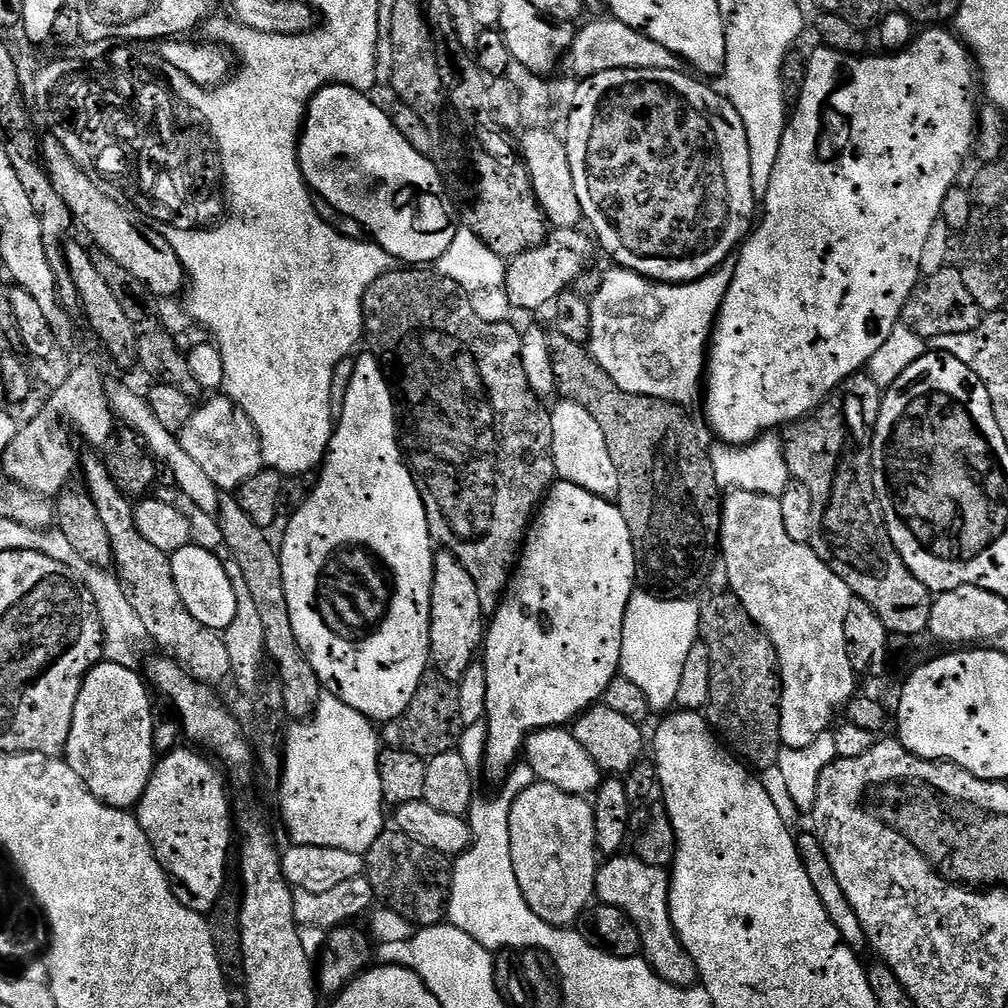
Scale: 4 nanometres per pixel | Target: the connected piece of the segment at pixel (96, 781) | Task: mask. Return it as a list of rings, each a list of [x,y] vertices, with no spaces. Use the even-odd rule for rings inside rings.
[[[104,660],[95,664],[84,675],[84,681],[78,694],[78,702],[74,702],[74,722],[70,726],[70,738],[64,748],[66,762],[78,778],[106,806],[132,810],[139,805],[142,794],[152,777],[152,769],[158,759],[158,753],[152,746],[152,717],[154,707],[148,697],[149,685],[143,675],[139,676],[136,668],[118,666],[114,662]]]

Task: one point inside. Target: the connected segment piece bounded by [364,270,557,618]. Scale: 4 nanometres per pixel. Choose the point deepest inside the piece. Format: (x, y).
(478, 443)

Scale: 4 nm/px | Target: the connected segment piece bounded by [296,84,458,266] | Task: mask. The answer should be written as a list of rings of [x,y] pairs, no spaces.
[[[329,84],[328,87],[321,90],[321,92],[308,103],[308,112],[304,116],[304,126],[300,130],[300,145],[296,148],[298,162],[300,163],[304,180],[308,183],[309,189],[311,189],[319,199],[321,196],[334,211],[340,212],[336,214],[349,220],[356,220],[360,223],[365,233],[367,233],[375,243],[379,244],[381,248],[385,248],[393,261],[400,262],[400,260],[405,260],[405,262],[408,263],[405,265],[408,266],[435,265],[436,261],[442,258],[442,254],[446,254],[446,250],[450,250],[450,242],[454,242],[458,231],[458,224],[454,219],[454,208],[450,203],[450,192],[446,187],[446,181],[444,177],[441,176],[440,169],[436,167],[435,163],[433,163],[429,157],[424,156],[418,150],[414,150],[414,146],[410,146],[410,142],[406,142],[406,138],[402,138],[402,134],[398,134],[391,115],[389,115],[387,111],[384,113],[383,110],[371,100],[372,98],[371,95],[357,92],[356,89],[350,87],[349,84]]]

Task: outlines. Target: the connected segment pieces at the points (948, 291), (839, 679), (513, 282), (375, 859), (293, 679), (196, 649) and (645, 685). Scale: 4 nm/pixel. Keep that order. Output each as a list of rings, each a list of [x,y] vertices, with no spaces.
[[[945,266],[938,274],[926,276],[904,304],[902,324],[925,342],[939,335],[966,335],[975,333],[982,319],[982,311],[962,282],[962,274],[955,267]]]
[[[732,490],[723,497],[720,509],[718,556],[721,561],[724,559],[722,567],[724,573],[728,575],[727,587],[730,589],[731,595],[738,598],[738,602],[746,610],[746,614],[750,614],[752,621],[768,635],[780,663],[780,743],[784,748],[810,746],[810,742],[814,742],[814,738],[818,738],[833,727],[832,719],[835,718],[836,711],[839,708],[841,711],[858,692],[858,688],[856,688],[858,677],[856,671],[850,666],[850,658],[846,654],[846,610],[850,610],[850,602],[854,599],[853,594],[846,586],[846,582],[842,582],[842,578],[838,578],[838,574],[834,574],[834,570],[830,570],[830,566],[826,566],[826,562],[822,562],[822,558],[818,558],[818,554],[812,549],[811,544],[799,544],[794,542],[794,538],[790,538],[790,534],[786,534],[786,526],[782,523],[782,506],[775,496]]]
[[[557,228],[549,231],[545,243],[513,257],[507,265],[503,286],[511,307],[516,310],[525,308],[526,311],[532,312],[535,308],[546,307],[547,304],[549,307],[557,296],[569,291],[577,278],[593,263],[594,244],[585,236],[576,228]]]
[[[386,830],[374,842],[374,846],[370,846],[368,852],[363,853],[364,858],[364,875],[367,876],[370,886],[372,887],[372,895],[377,901],[380,900],[385,904],[387,911],[393,916],[401,916],[406,918],[417,929],[434,928],[443,925],[446,920],[446,913],[448,911],[448,898],[452,891],[452,873],[450,871],[449,861],[442,854],[438,854],[434,850],[430,850],[430,846],[422,846],[422,842],[414,842],[414,838],[406,838],[406,834],[395,830]]]
[[[221,495],[218,518],[220,518],[220,536],[228,547],[227,555],[234,562],[238,562],[239,568],[242,569],[242,578],[246,578],[250,599],[258,609],[258,619],[262,621],[264,650],[270,664],[276,667],[276,676],[280,679],[279,703],[287,715],[289,712],[293,716],[291,718],[293,721],[303,722],[316,709],[316,703],[322,694],[322,685],[308,659],[301,654],[298,638],[294,638],[294,630],[290,626],[290,610],[286,606],[279,551],[268,545],[268,540],[264,537],[267,536],[265,529],[250,522],[250,517],[242,510],[235,495]]]
[[[99,455],[83,457],[84,484],[87,496],[92,499],[102,520],[106,534],[110,536],[112,547],[112,563],[116,577],[120,579],[122,594],[138,614],[138,622],[142,622],[144,636],[152,639],[161,648],[167,659],[175,660],[188,675],[194,677],[199,684],[217,686],[231,677],[230,654],[226,654],[224,637],[212,628],[202,626],[186,610],[178,588],[172,577],[172,561],[169,553],[158,550],[158,546],[150,546],[146,538],[138,534],[134,521],[134,508],[122,491],[116,479],[106,470],[103,459]]]
[[[647,590],[633,591],[622,630],[620,672],[646,694],[653,713],[667,713],[675,705],[682,669],[699,635],[700,606],[695,599],[665,600]]]

